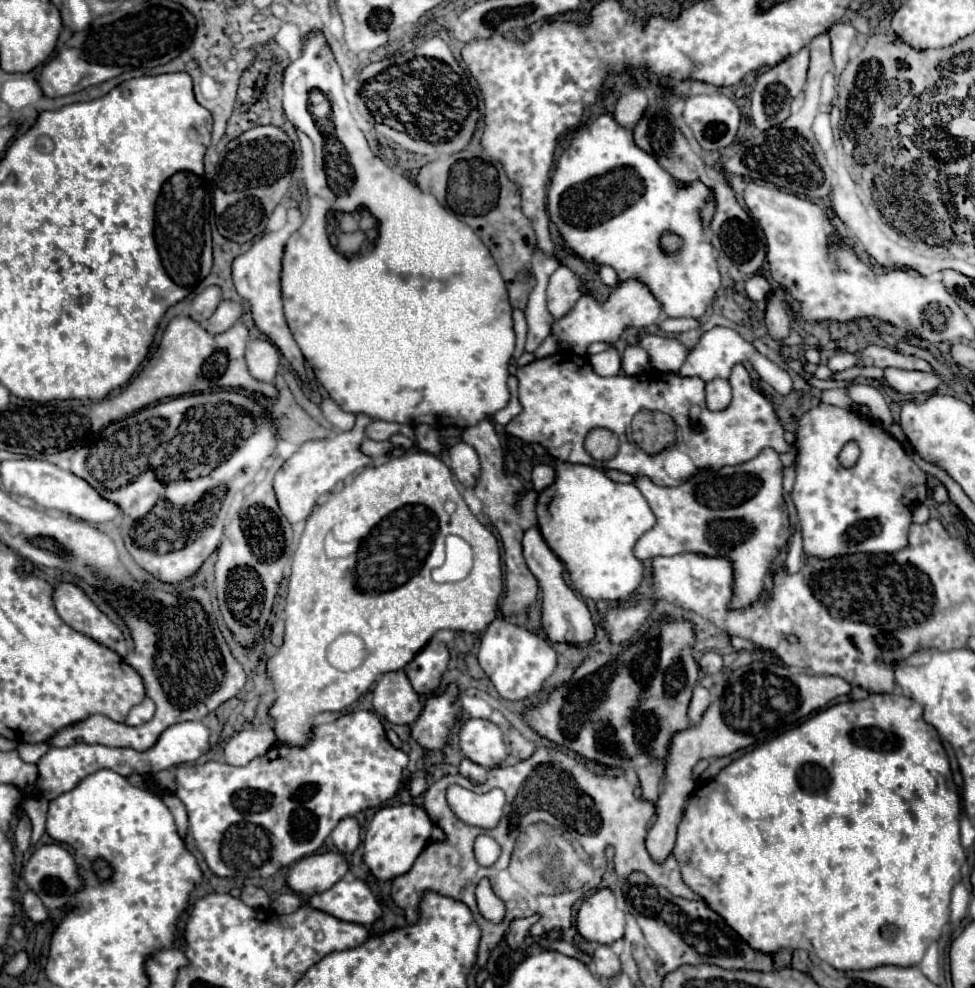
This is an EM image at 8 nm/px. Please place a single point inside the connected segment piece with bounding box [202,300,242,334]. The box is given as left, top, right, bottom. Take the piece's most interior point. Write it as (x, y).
(227, 313)

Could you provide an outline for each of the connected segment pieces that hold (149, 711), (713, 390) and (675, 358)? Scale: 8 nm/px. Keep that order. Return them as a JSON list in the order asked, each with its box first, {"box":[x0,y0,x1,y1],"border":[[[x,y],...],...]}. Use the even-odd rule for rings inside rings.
[{"box":[132,698,154,722],"border":[[[144,698],[138,706],[132,708],[132,712],[140,712],[140,722],[148,722],[154,716],[154,702],[150,698]]]},{"box":[706,378,732,410],"border":[[[714,378],[706,382],[706,404],[710,410],[728,408],[730,400],[732,400],[732,390],[730,390],[728,380]]]},{"box":[640,334,688,372],"border":[[[644,334],[640,338],[640,346],[650,354],[652,368],[660,372],[678,372],[688,356],[688,350],[684,344],[662,336]]]}]

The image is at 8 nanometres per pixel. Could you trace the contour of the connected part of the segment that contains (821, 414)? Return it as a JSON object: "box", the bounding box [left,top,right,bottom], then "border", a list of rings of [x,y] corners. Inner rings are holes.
{"box":[792,404,926,560],"border":[[[818,404],[798,420],[796,446],[798,460],[792,500],[798,510],[804,558],[832,560],[848,554],[890,554],[906,548],[912,512],[908,506],[902,504],[902,494],[908,486],[924,484],[926,474],[904,452],[898,440],[894,440],[888,432],[880,430],[876,422],[862,422],[854,412],[830,404]],[[852,438],[860,446],[860,460],[856,468],[842,468],[838,462],[838,452]]]}

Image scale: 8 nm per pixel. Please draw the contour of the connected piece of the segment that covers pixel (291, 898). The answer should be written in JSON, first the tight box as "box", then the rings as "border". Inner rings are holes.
{"box":[272,894,302,914],"border":[[[282,894],[278,896],[274,902],[272,902],[272,908],[278,912],[278,914],[290,914],[290,912],[296,912],[298,908],[302,906],[302,898],[298,894]]]}

